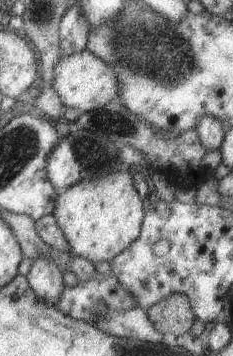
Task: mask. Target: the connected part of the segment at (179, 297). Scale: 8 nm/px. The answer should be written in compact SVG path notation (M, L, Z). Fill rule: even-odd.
M172 293L172 295L168 295L168 297L161 299L158 303L151 305L146 309L146 313L150 323L152 323L158 333L172 333L172 335L177 337L182 336L183 333L188 333L190 327L192 327L192 321L195 318L188 298L185 295L177 293Z

